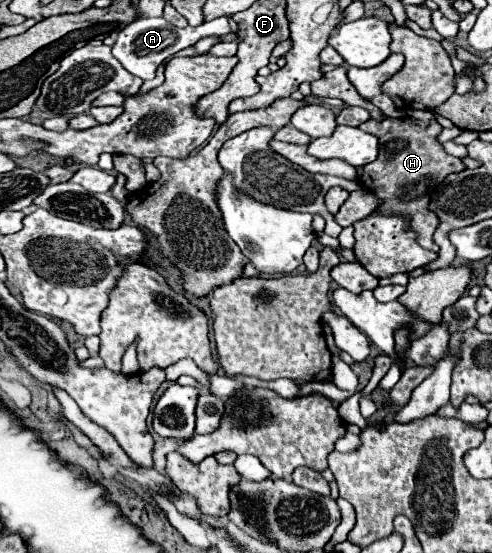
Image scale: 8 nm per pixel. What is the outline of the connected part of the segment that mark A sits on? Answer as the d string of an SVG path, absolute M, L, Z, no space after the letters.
M222 16L222 18L214 18L212 22L204 22L196 28L186 26L186 28L174 28L172 24L168 24L164 18L138 18L134 22L130 22L124 30L120 30L116 44L112 46L112 56L116 60L120 60L120 64L124 64L124 68L128 72L132 72L134 76L142 78L142 80L152 80L156 76L156 68L170 56L174 56L176 52L196 44L200 38L204 36L222 36L230 32L228 20L232 16Z

